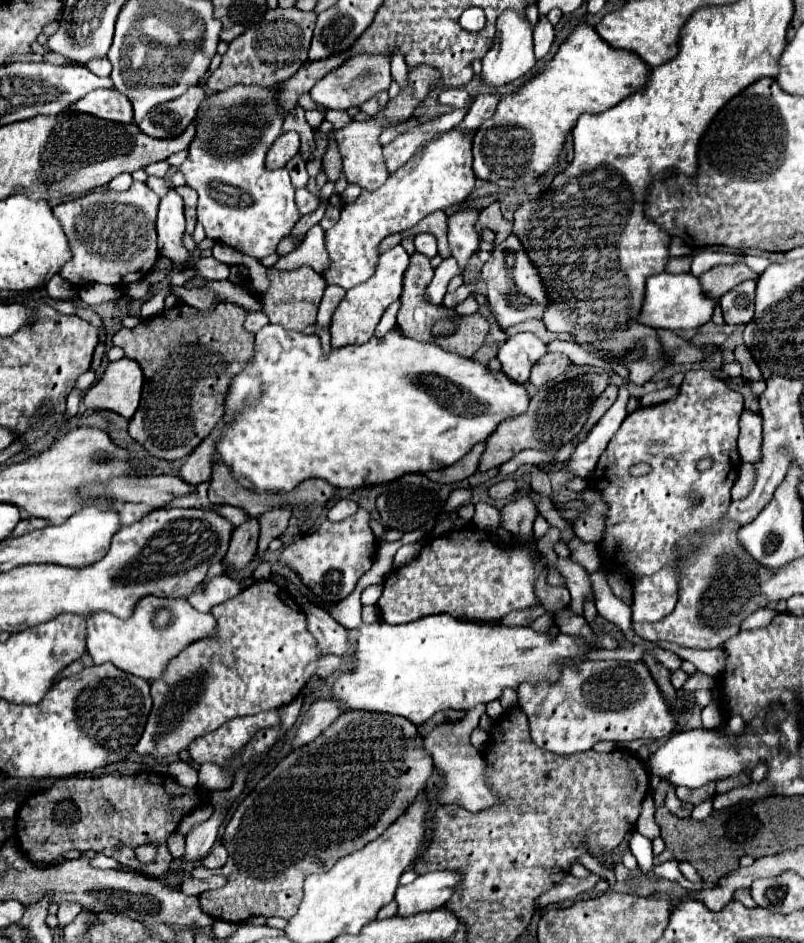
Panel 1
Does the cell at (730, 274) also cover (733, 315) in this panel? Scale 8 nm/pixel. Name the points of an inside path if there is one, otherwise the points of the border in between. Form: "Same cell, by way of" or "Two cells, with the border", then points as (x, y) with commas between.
Two cells, with the border (719, 300), (722, 295), (731, 291), (740, 283), (747, 280), (757, 280)

